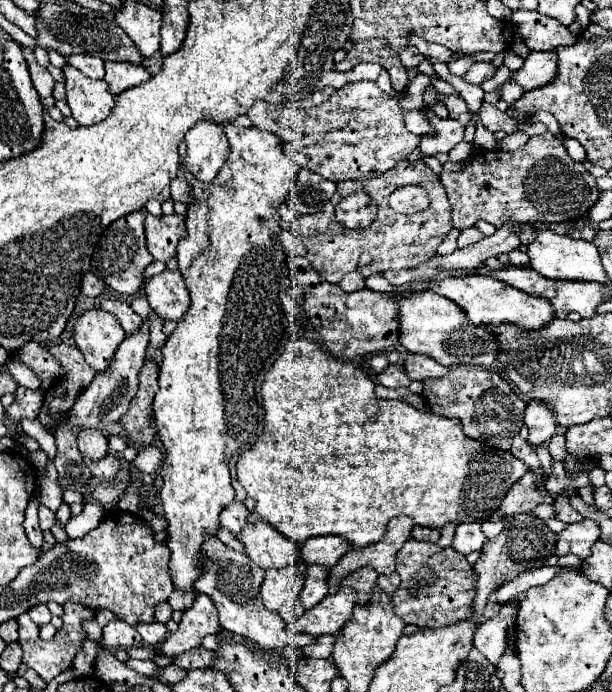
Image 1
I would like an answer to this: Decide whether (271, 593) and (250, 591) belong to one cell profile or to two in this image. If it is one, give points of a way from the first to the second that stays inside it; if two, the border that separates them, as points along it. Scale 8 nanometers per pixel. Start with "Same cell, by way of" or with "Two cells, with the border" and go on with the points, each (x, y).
Two cells, with the border (265, 571), (263, 584), (260, 588), (262, 604), (264, 608), (279, 614), (287, 625)

